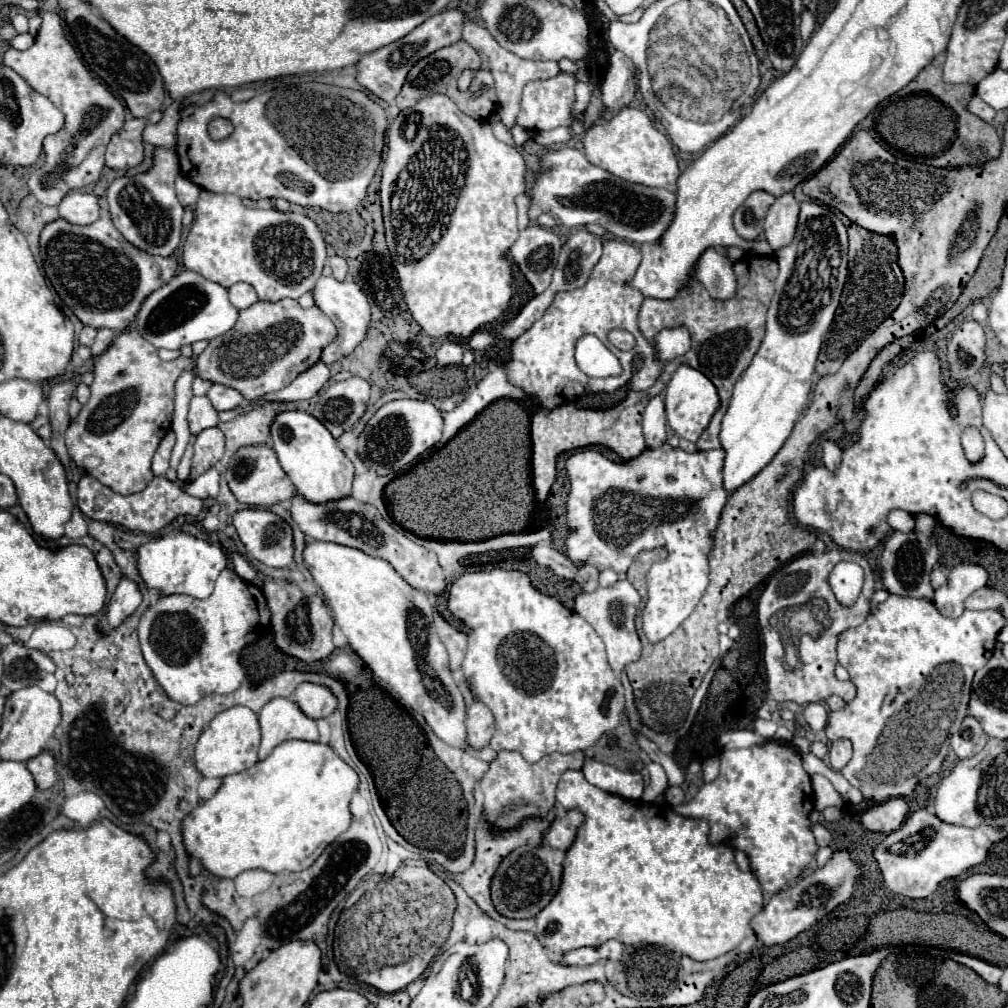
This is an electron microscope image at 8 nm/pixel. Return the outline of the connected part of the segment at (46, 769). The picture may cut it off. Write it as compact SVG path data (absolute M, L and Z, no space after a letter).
M42 751L40 755L26 761L26 767L34 775L34 781L36 781L38 789L48 789L48 787L52 787L56 783L54 765L56 765L56 761L54 761L50 751Z

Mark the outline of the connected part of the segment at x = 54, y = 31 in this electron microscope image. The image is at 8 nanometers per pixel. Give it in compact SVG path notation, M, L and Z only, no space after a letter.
M42 13L42 27L34 45L26 51L8 49L4 65L24 77L32 89L46 95L66 115L64 129L44 141L46 163L28 177L28 189L42 205L58 205L68 191L98 179L104 169L106 145L122 129L126 107L112 95L108 85L92 79L78 51L70 45L58 13Z

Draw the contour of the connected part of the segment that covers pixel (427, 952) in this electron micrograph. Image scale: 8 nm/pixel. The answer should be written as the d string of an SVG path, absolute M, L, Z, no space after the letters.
M406 865L390 877L372 875L354 893L350 893L344 905L334 931L334 959L342 973L356 975L356 979L380 989L382 993L400 991L426 971L434 955L446 943L452 929L454 911L454 891L426 865Z

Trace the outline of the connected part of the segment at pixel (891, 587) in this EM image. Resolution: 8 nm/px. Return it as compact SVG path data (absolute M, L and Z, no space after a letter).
M920 513L916 515L916 529L912 533L894 531L894 535L886 539L882 553L882 585L888 593L932 601L934 589L930 585L930 573L938 561L938 547L936 541L932 539L932 527L934 517Z

